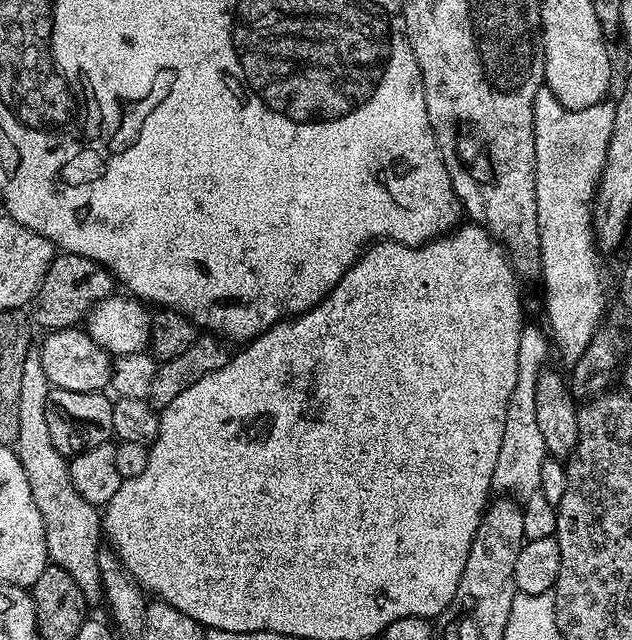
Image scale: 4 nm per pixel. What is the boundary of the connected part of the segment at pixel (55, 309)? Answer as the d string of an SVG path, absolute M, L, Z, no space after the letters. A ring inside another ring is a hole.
M61 252L50 263L50 267L46 271L46 275L42 279L40 289L36 292L34 298L34 306L36 305L36 321L35 324L41 325L41 330L51 331L54 329L71 329L79 326L85 320L88 313L99 303L114 293L114 278L108 270L101 267L94 259L86 259L82 255L74 255L73 253Z

